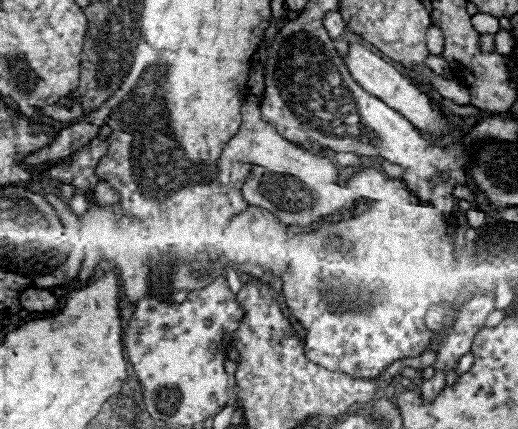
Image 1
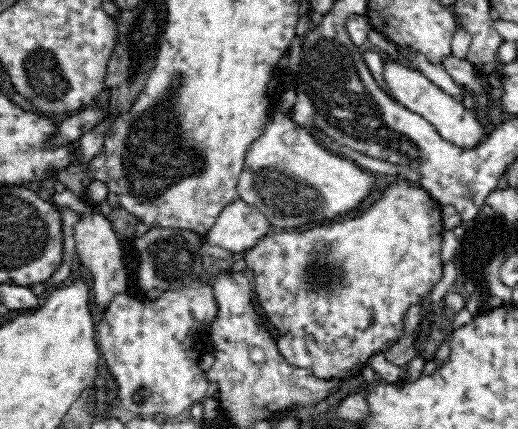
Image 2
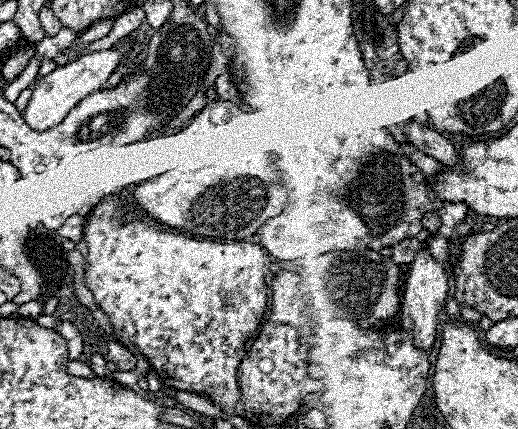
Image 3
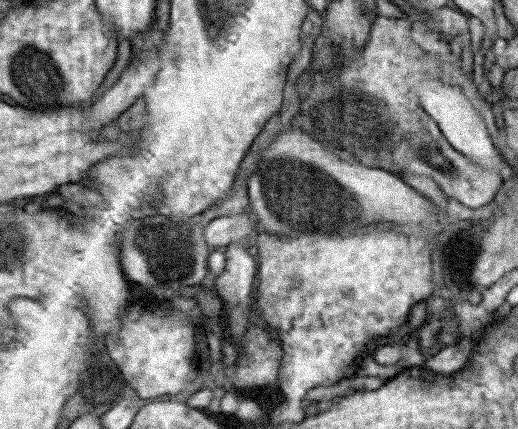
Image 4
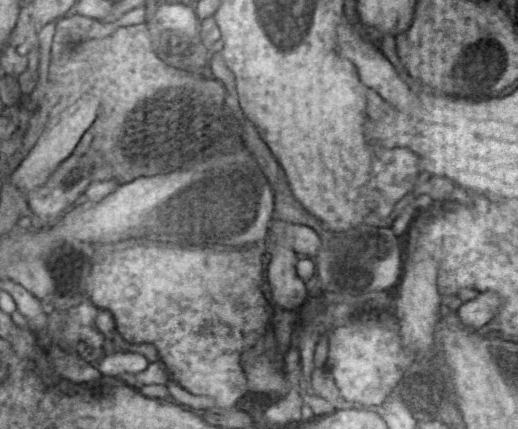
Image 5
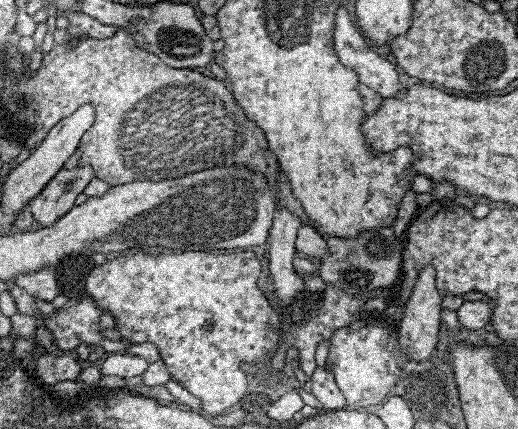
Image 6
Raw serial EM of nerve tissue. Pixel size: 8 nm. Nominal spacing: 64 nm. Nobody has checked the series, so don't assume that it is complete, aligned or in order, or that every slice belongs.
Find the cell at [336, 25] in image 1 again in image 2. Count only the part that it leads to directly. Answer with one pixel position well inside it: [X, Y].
[357, 25]

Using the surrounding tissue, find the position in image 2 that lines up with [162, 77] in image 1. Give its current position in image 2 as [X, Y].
[187, 82]

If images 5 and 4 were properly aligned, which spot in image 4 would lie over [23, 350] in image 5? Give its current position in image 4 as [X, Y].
[498, 343]

